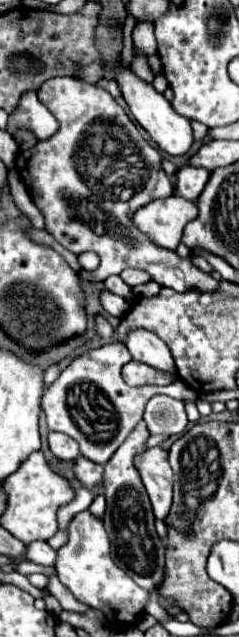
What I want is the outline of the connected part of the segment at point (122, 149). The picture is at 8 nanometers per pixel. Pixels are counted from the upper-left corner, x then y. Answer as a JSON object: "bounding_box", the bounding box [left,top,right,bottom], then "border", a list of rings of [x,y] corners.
{"bounding_box":[17,77,219,293],"border":[[[73,77],[49,79],[41,85],[37,95],[39,101],[57,117],[61,127],[51,139],[39,141],[33,149],[25,151],[21,161],[17,157],[17,173],[27,185],[27,191],[31,189],[31,199],[43,213],[49,233],[73,253],[95,251],[101,257],[99,269],[93,272],[81,271],[81,277],[91,283],[101,283],[109,275],[117,275],[127,267],[137,267],[145,269],[161,287],[169,287],[179,293],[189,289],[215,293],[219,289],[219,281],[195,267],[191,255],[181,259],[175,251],[153,245],[153,241],[149,241],[149,237],[145,237],[145,233],[133,225],[133,213],[147,205],[147,201],[169,197],[173,185],[161,169],[161,155],[139,135],[135,123],[127,117],[123,107],[103,87],[89,85]]]}

